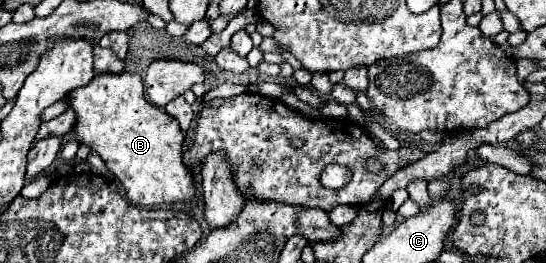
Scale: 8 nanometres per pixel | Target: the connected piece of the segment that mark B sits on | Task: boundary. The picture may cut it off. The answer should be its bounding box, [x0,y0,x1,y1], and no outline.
[67,75,195,209]

